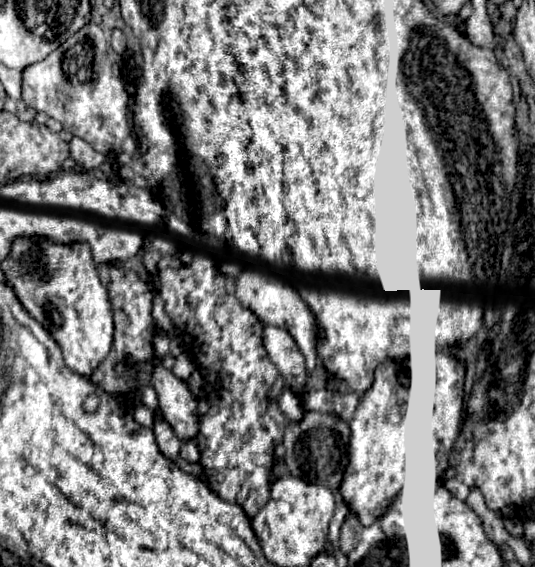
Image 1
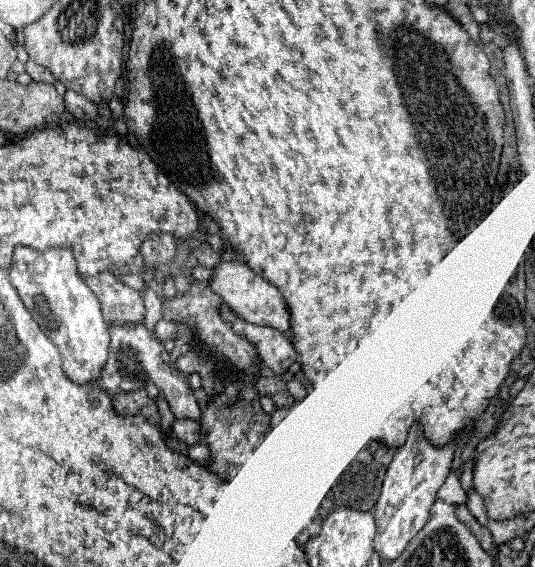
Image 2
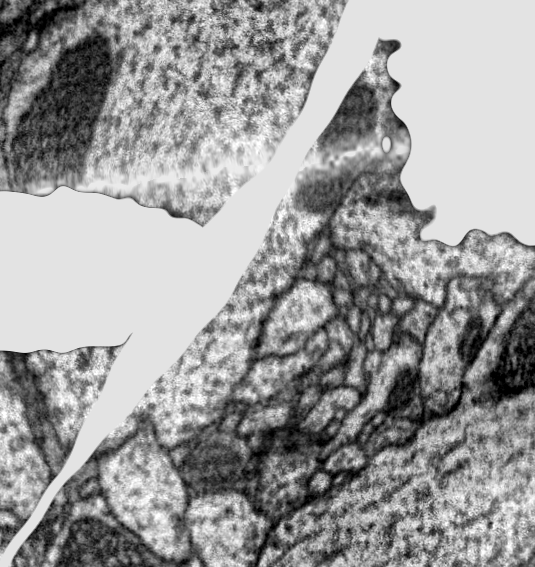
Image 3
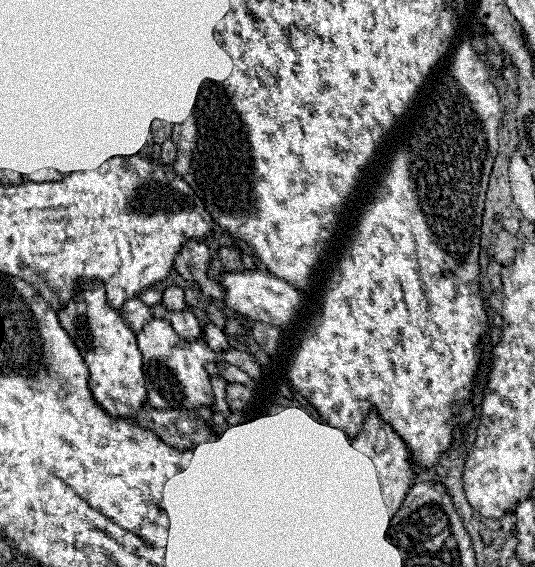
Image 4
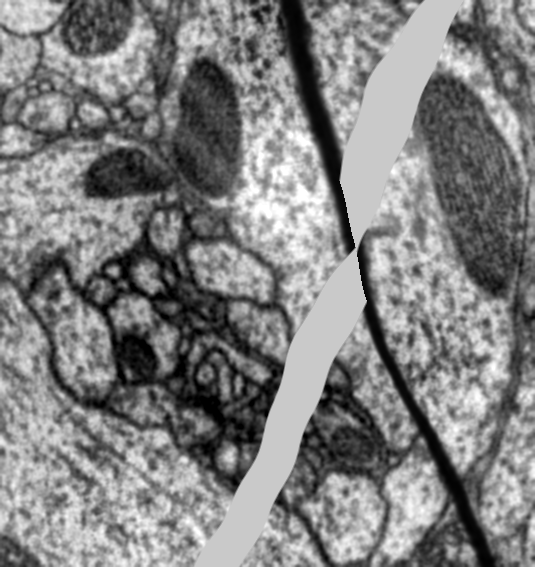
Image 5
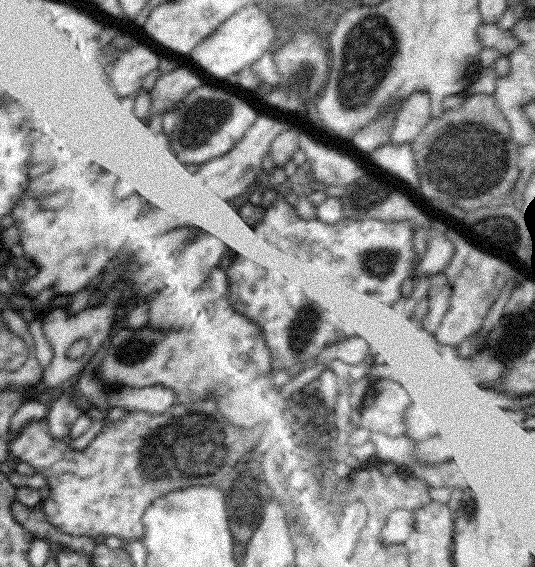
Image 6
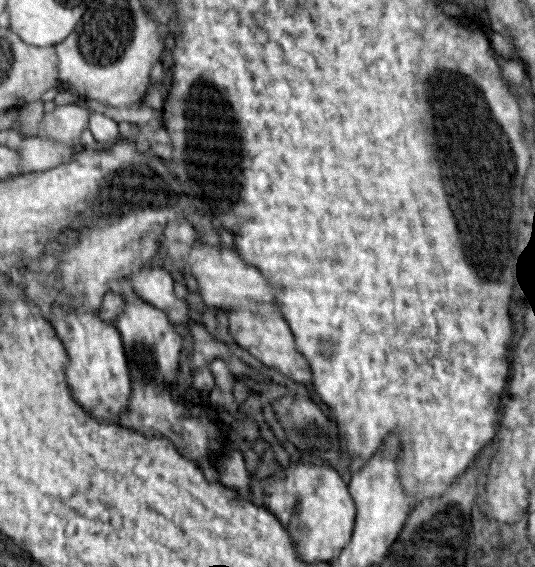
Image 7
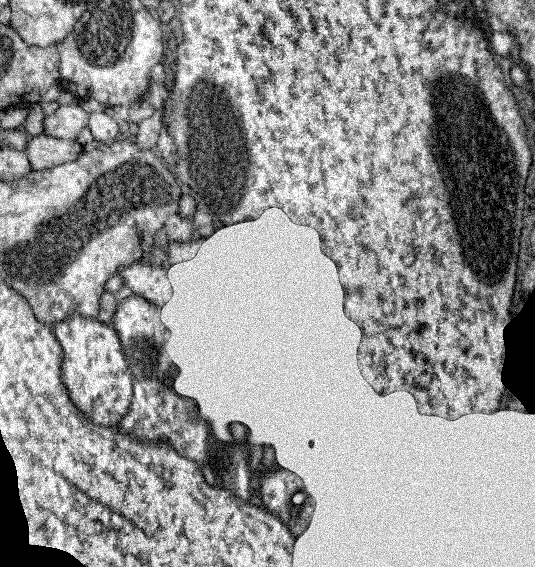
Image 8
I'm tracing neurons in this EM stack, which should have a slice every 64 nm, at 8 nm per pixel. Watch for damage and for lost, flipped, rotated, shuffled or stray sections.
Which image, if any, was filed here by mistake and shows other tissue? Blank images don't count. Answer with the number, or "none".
6

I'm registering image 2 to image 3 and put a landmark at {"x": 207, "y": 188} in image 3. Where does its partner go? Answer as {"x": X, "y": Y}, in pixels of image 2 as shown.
{"x": 277, "y": 194}

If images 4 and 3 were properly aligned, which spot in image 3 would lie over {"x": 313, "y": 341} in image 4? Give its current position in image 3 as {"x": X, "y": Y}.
{"x": 202, "y": 371}

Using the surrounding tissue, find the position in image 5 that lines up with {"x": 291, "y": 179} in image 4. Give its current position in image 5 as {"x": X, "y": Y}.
{"x": 268, "y": 151}

